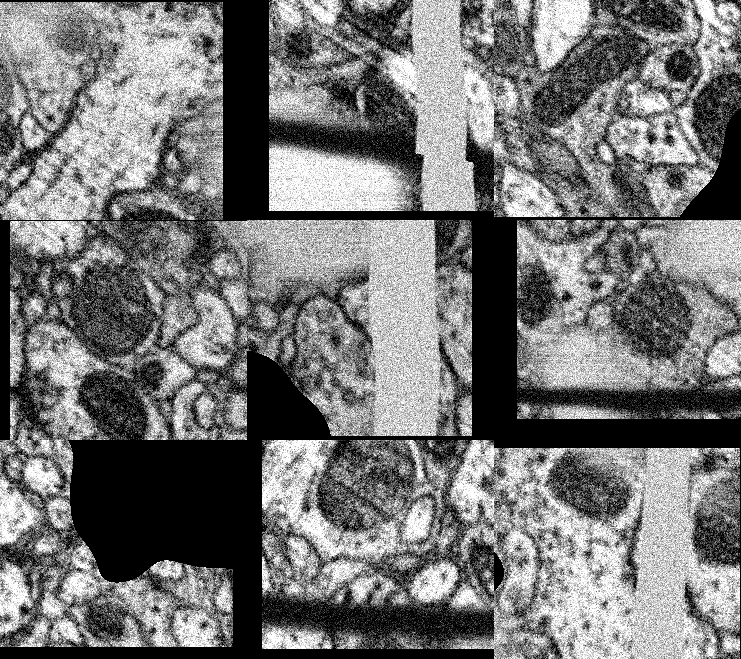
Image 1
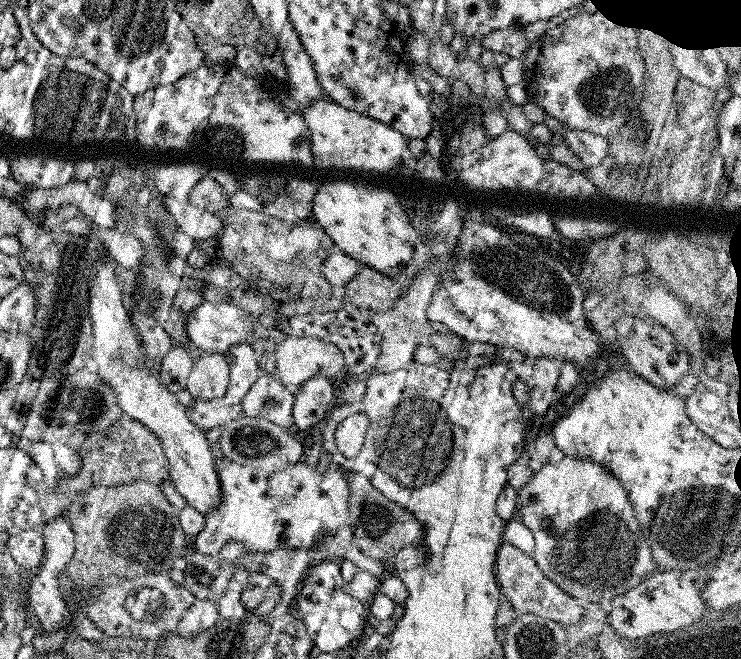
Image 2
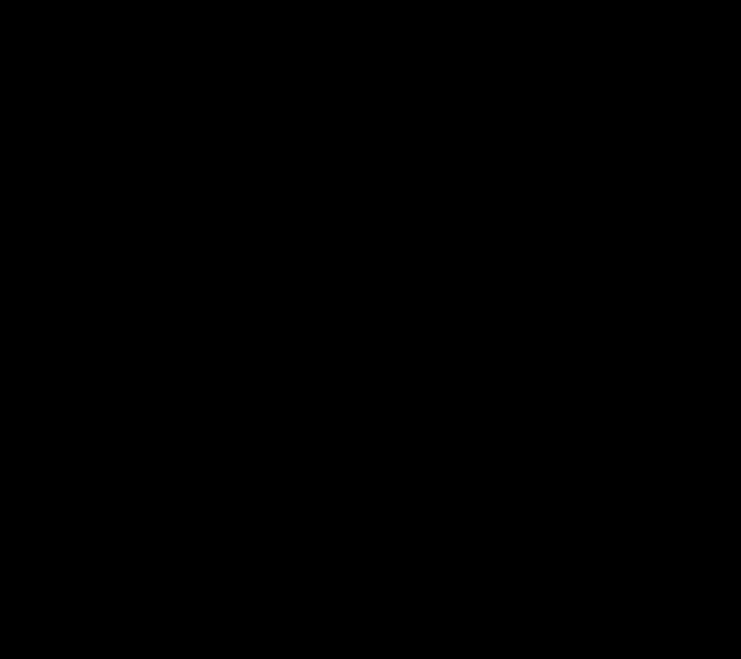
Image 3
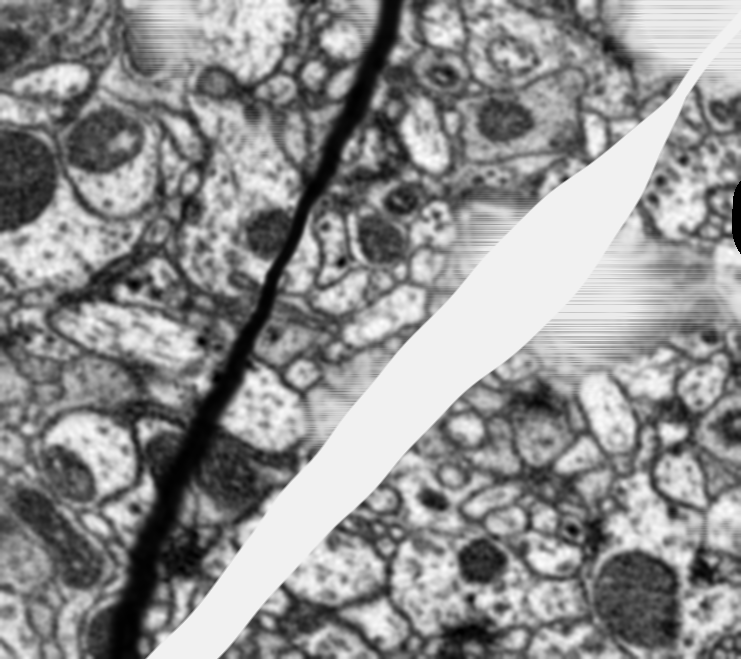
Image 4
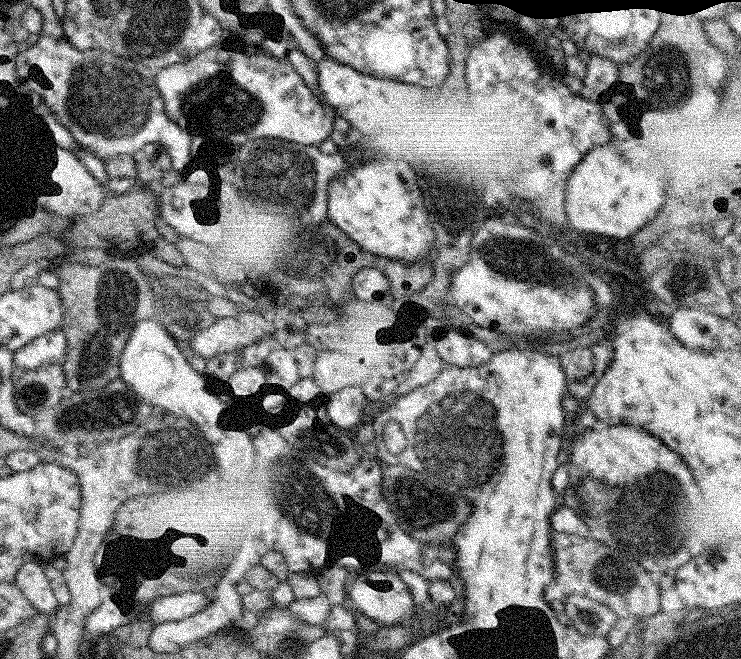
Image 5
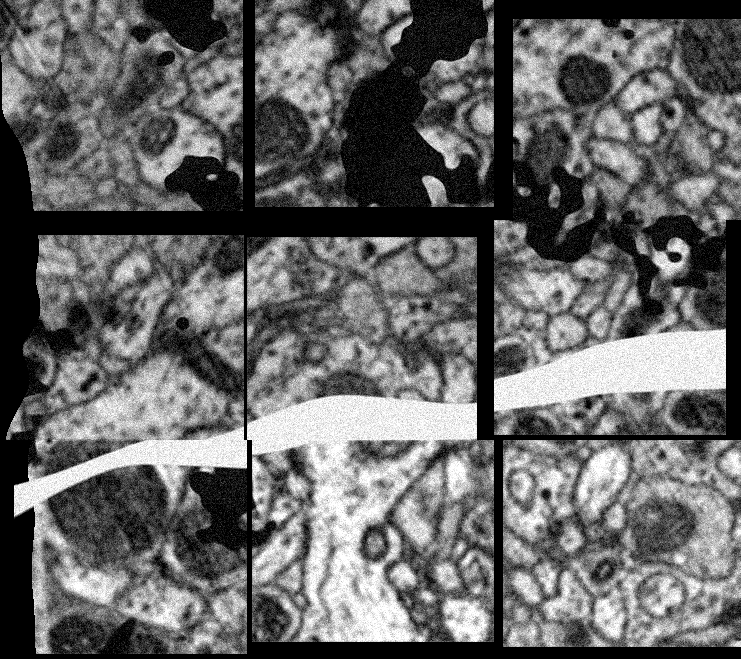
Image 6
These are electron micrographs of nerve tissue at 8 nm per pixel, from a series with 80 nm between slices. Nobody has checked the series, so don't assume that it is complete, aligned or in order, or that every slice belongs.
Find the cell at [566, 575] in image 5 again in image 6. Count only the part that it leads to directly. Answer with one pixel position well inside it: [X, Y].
[285, 548]

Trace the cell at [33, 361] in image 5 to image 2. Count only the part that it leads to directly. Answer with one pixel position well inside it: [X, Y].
[17, 311]

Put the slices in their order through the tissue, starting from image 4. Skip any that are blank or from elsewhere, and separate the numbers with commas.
4, 6, 2, 1, 5

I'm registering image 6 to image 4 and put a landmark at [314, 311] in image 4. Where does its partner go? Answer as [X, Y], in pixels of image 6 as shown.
[441, 318]

